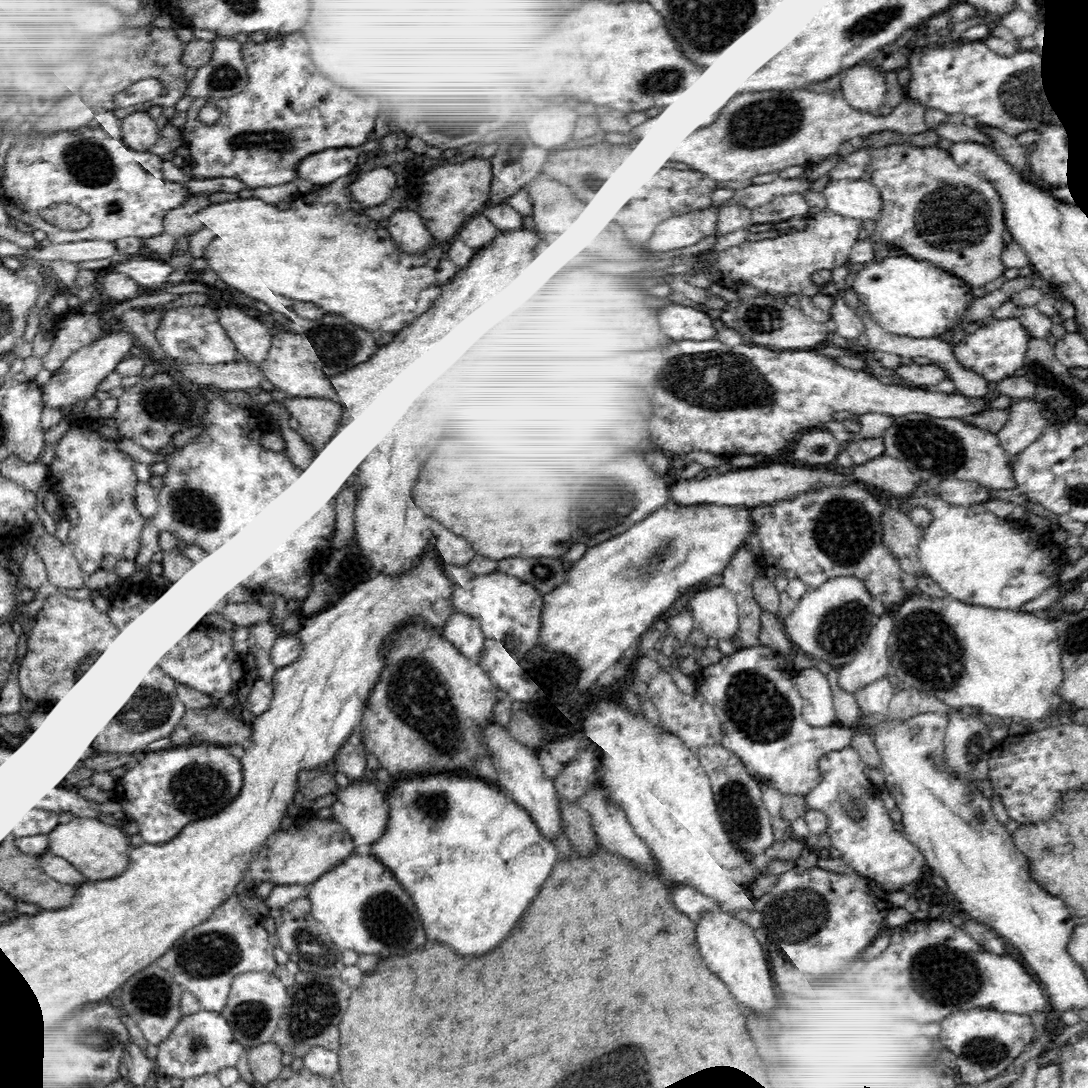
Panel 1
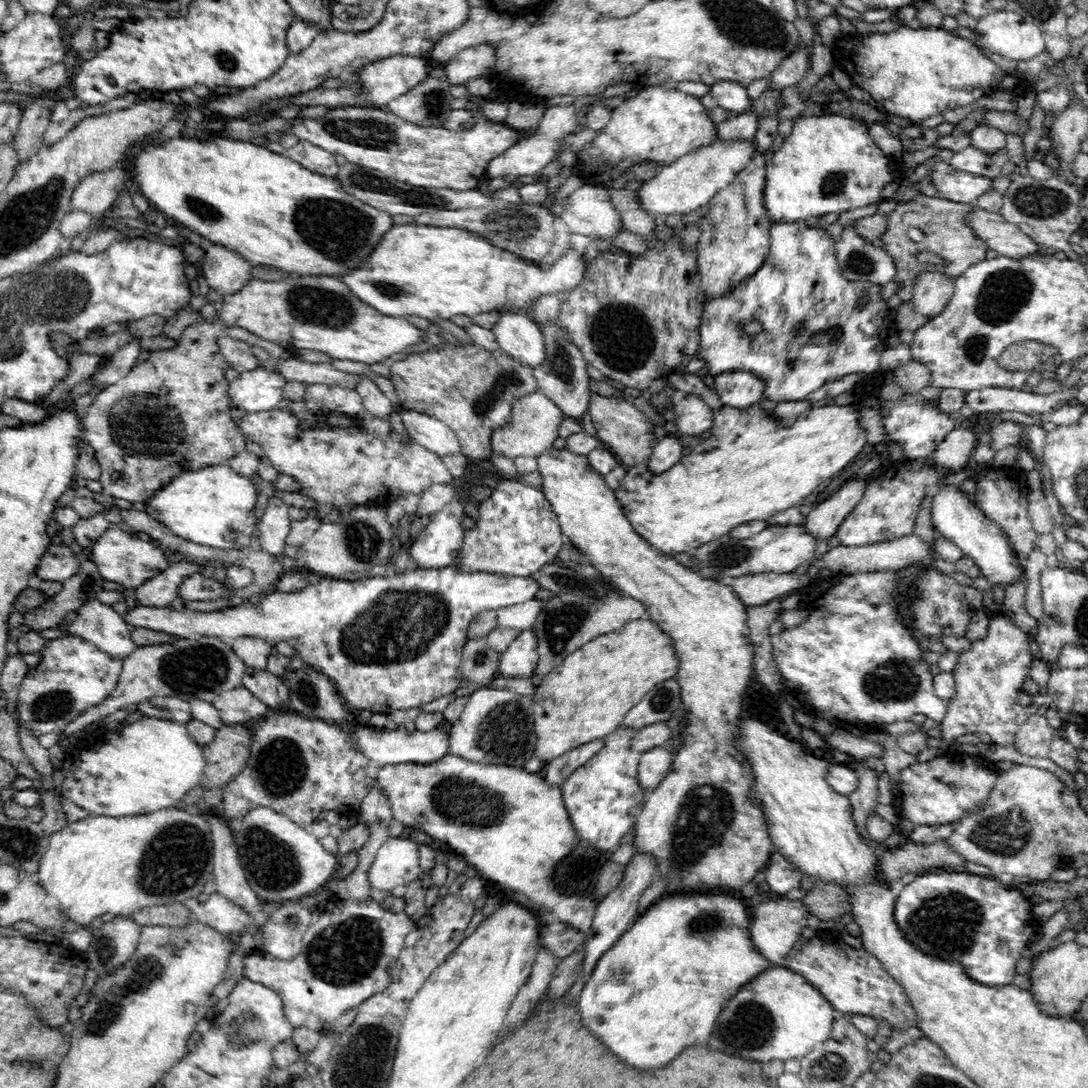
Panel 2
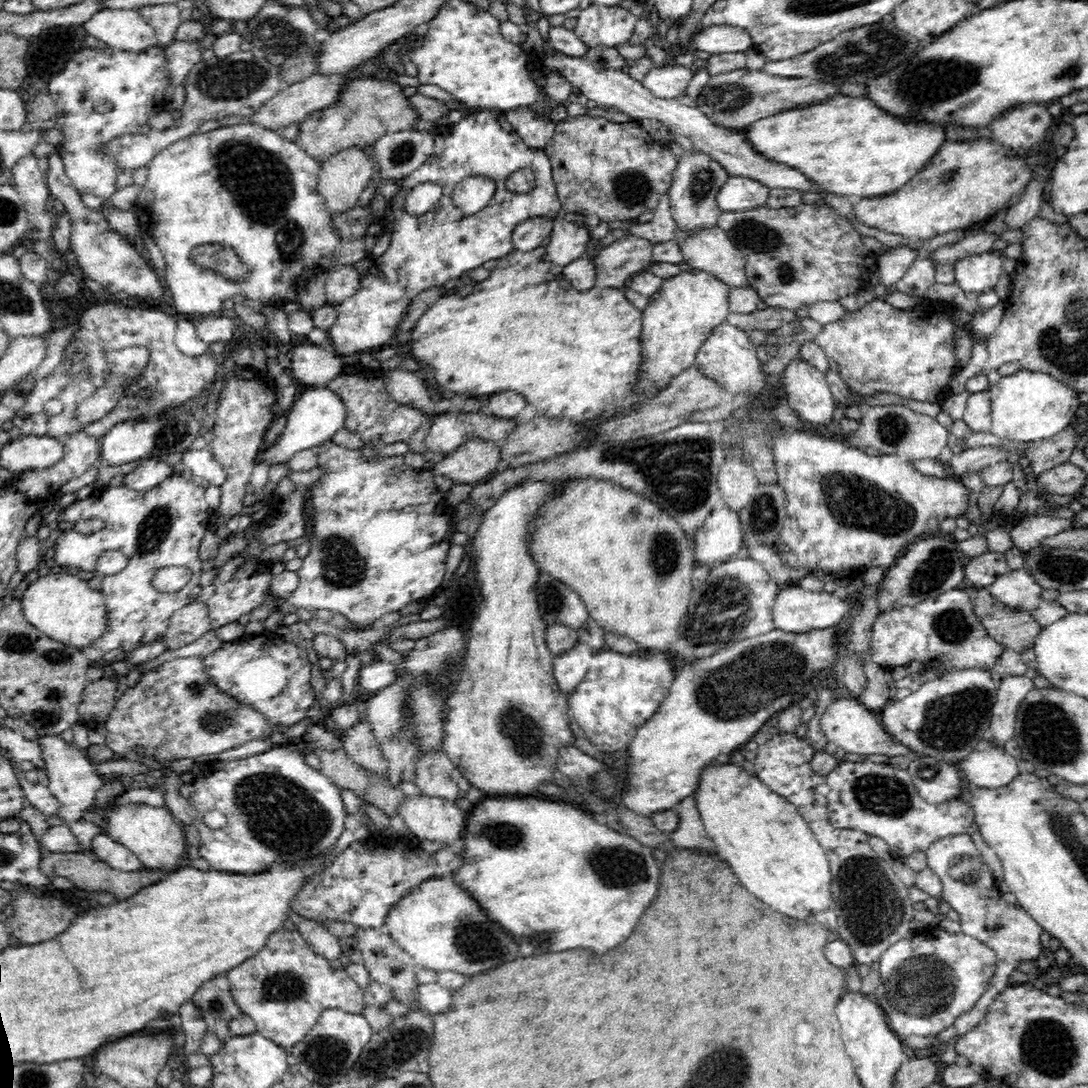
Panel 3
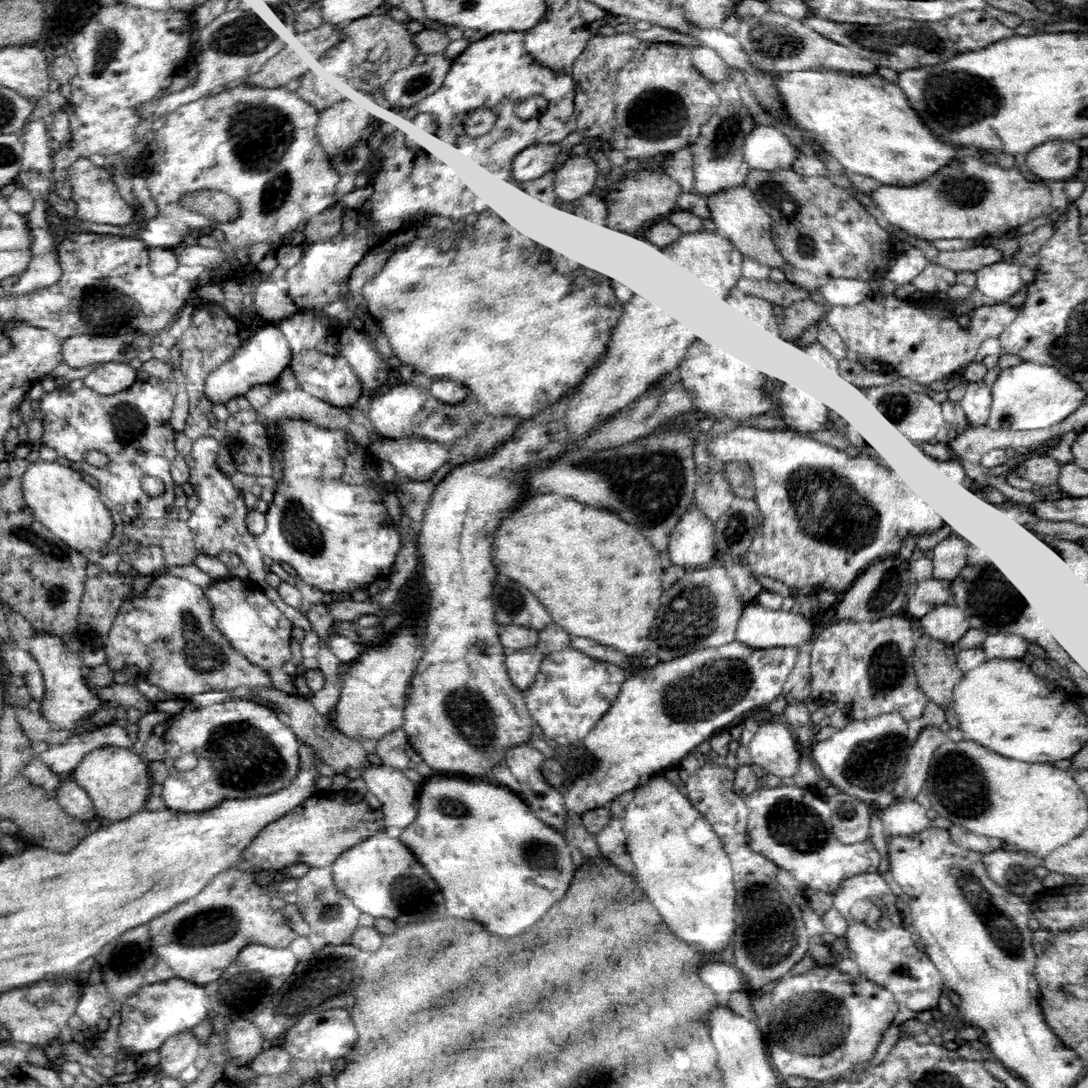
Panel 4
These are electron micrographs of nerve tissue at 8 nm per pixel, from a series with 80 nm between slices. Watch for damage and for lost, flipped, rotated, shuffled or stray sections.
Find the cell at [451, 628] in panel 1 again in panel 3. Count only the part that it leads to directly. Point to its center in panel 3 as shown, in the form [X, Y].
[569, 668]

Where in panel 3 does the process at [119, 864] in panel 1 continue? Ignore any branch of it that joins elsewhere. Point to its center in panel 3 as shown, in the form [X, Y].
[151, 833]

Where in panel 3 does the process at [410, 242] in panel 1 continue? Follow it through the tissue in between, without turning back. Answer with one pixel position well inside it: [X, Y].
[581, 271]

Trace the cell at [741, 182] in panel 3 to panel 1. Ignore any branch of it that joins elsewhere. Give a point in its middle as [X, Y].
[552, 126]

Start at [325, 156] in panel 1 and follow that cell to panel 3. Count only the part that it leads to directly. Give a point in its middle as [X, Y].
[528, 235]

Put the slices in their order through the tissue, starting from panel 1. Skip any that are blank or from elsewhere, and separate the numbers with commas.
1, 2, 4, 3

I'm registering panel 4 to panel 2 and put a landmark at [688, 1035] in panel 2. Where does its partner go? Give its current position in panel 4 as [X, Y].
[470, 914]

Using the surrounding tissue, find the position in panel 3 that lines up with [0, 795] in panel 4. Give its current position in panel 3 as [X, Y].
[42, 862]

